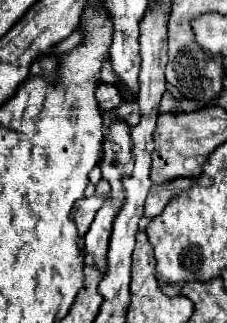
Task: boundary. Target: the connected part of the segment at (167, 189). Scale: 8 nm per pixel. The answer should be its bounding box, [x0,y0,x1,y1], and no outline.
[144,178,192,218]

